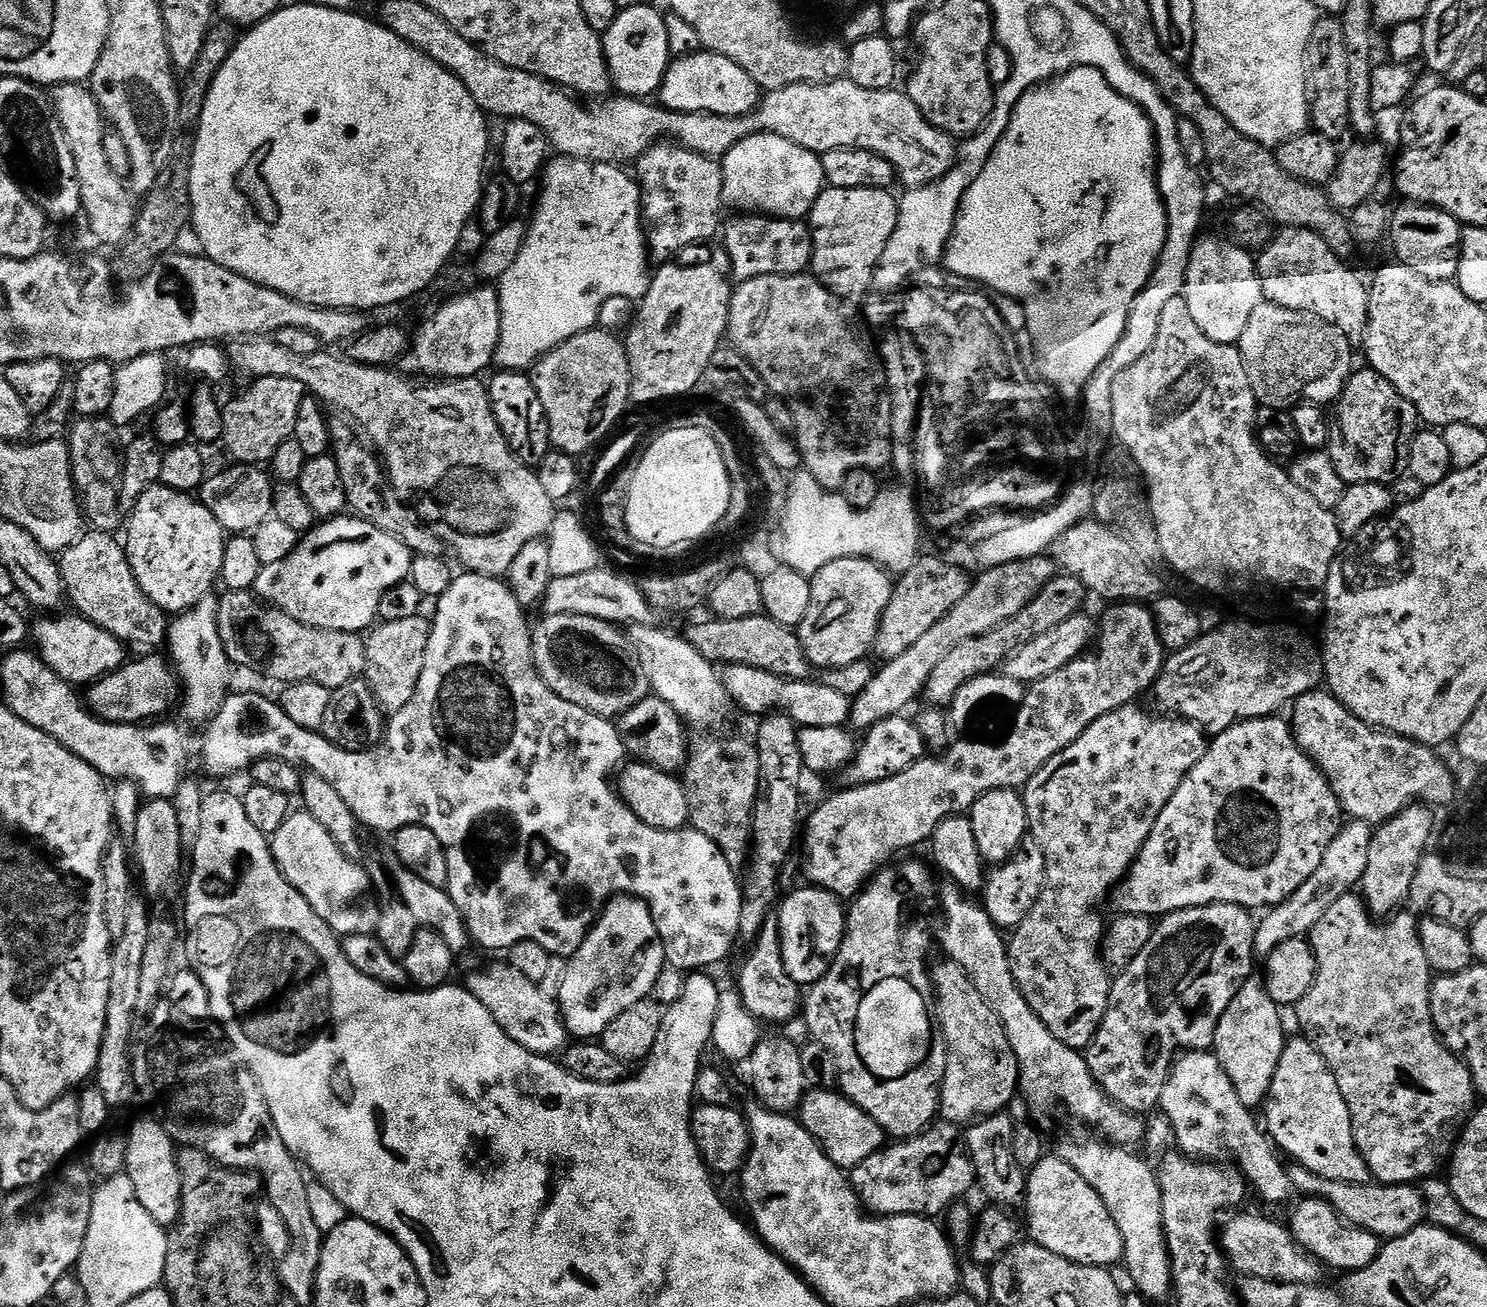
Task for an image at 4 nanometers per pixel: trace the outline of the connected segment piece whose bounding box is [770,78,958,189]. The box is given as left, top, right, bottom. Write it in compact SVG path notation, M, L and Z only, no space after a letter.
M841 78L827 84L791 84L771 93L770 99L771 131L817 154L839 148L870 150L896 168L905 189L933 184L956 165L958 148L953 137L930 126L903 91L862 90L852 80Z

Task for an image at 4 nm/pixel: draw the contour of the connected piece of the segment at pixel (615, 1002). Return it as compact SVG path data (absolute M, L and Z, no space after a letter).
M617 895L604 905L596 925L588 932L582 946L567 961L568 969L560 980L558 1003L564 1016L564 1025L568 1028L569 1037L580 1042L592 1042L603 1037L605 1030L620 1014L630 1010L638 1002L653 995L658 974L666 967L664 947L658 934L652 912L643 900L634 896Z

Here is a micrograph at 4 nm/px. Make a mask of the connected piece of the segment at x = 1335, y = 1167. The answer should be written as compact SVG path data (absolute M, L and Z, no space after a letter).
M1307 1038L1299 1039L1285 1043L1274 1082L1262 1105L1267 1135L1285 1157L1292 1156L1288 1158L1322 1178L1367 1184L1370 1173L1354 1142L1350 1110L1342 1090L1338 1090L1336 1076L1318 1049Z

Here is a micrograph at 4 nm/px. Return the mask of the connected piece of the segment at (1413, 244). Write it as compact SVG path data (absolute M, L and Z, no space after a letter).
M1404 202L1401 205L1390 217L1390 240L1392 236L1395 259L1427 280L1455 281L1460 261L1460 221L1440 208L1429 208L1426 204Z

